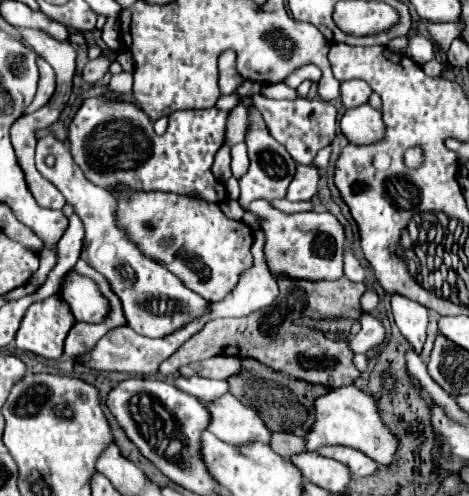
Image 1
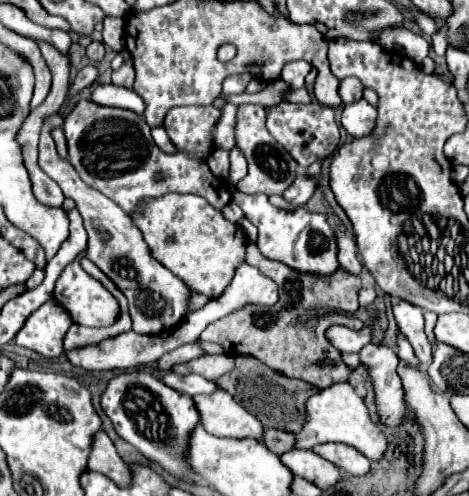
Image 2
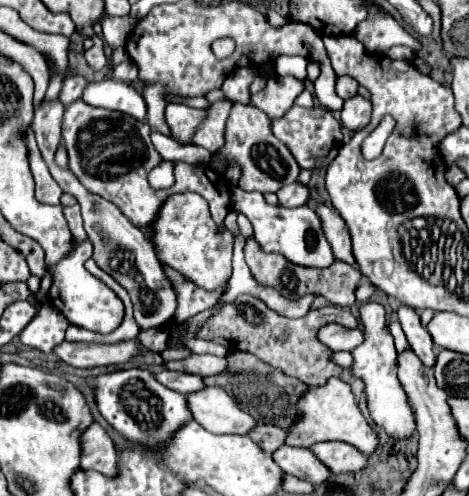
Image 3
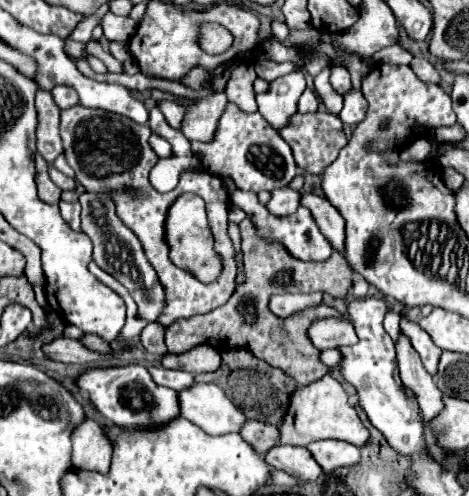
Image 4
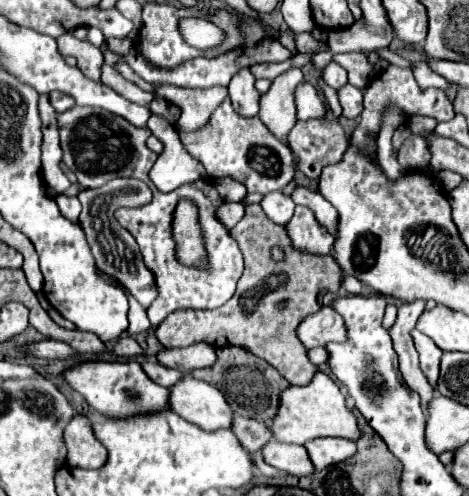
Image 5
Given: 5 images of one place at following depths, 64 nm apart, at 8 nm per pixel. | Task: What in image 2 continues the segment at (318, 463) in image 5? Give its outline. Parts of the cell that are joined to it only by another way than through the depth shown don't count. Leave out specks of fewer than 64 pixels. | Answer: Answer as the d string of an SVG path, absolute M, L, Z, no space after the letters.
M336 442L318 444L314 452L352 476L364 476L370 470L370 460L348 444L336 444Z

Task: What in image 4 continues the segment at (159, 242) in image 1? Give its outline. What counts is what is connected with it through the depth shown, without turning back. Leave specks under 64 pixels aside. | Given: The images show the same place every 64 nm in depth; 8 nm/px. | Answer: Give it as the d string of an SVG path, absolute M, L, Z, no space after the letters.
M192 194L178 196L178 200L168 210L168 224L166 224L166 240L170 246L170 260L186 270L192 272L198 280L212 282L220 274L220 258L212 248L212 234L208 232L204 200Z

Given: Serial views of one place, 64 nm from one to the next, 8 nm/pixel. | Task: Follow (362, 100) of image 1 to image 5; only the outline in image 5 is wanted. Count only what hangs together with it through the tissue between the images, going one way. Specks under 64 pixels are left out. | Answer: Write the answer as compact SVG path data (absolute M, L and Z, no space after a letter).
M334 60L328 62L328 64L324 66L324 70L322 70L322 78L324 78L324 82L326 82L328 86L332 86L334 90L340 88L340 86L344 86L344 84L348 82L348 78L346 78L346 70L344 70L342 66L338 66Z

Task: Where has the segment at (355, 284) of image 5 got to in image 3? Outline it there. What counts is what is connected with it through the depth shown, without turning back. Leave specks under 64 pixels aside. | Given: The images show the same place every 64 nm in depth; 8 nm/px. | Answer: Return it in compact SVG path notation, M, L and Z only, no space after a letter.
M362 276L358 287L355 291L356 301L360 304L364 302L369 302L374 295L375 289L373 284L370 282L366 276Z

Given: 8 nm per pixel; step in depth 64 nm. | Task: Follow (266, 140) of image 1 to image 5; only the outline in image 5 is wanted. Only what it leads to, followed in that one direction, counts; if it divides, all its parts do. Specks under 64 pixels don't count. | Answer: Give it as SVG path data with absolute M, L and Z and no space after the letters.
M230 98L212 112L206 126L194 132L178 132L180 142L192 158L204 164L208 178L218 180L224 176L236 178L246 184L248 192L270 194L282 190L294 178L294 160L286 144L270 134L270 130L260 122L260 118L244 118L232 110Z

